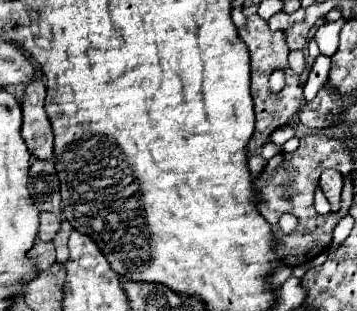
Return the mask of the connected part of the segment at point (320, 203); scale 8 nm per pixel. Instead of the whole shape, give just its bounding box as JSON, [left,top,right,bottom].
[314,186,330,215]

